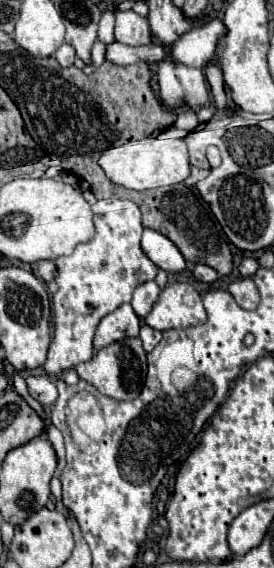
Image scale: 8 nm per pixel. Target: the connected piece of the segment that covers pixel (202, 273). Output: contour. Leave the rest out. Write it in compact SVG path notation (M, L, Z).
M196 264L196 268L194 268L194 276L196 276L198 280L210 284L210 282L214 282L214 280L218 278L218 272L216 272L214 268L206 266L206 264Z

